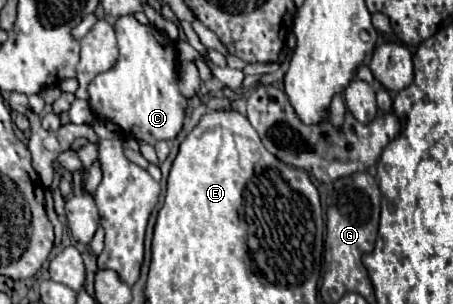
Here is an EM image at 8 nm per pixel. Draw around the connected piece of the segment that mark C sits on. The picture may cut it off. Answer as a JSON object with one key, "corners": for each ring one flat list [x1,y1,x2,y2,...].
{"corners":[[120,16,114,24,116,28,116,38,118,38,118,50,120,50,120,58,114,64,114,68,110,68,108,72,98,74,90,86,90,104,92,110,96,112,96,116,100,118,108,118,114,124,118,124,126,136,136,138,138,142,144,140,148,144,156,144,158,140,170,140,174,138,180,128,182,128,182,120,184,120,184,108,186,108,186,98,182,96,182,92,178,90,178,78,176,78,176,52,166,52,166,38,164,34,160,34,154,26,144,26,140,24,134,16]]}

